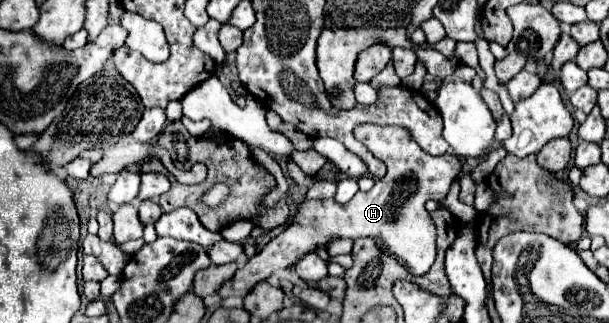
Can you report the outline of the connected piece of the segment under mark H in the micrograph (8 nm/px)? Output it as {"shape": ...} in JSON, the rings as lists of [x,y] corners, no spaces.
{"shape":[[[361,124],[355,128],[355,136],[385,162],[387,174],[379,178],[374,186],[366,192],[359,190],[347,204],[329,200],[305,200],[297,214],[291,218],[287,228],[275,236],[261,254],[249,258],[249,262],[235,272],[235,276],[221,286],[219,296],[247,296],[251,288],[263,280],[267,280],[275,272],[283,268],[291,268],[299,258],[307,252],[315,252],[321,246],[327,246],[335,238],[359,238],[369,236],[379,242],[379,248],[389,256],[395,256],[414,276],[427,273],[435,262],[435,224],[431,214],[425,210],[427,200],[443,200],[451,182],[461,172],[461,162],[453,154],[431,156],[423,152],[405,132],[397,126],[375,126]]]}

